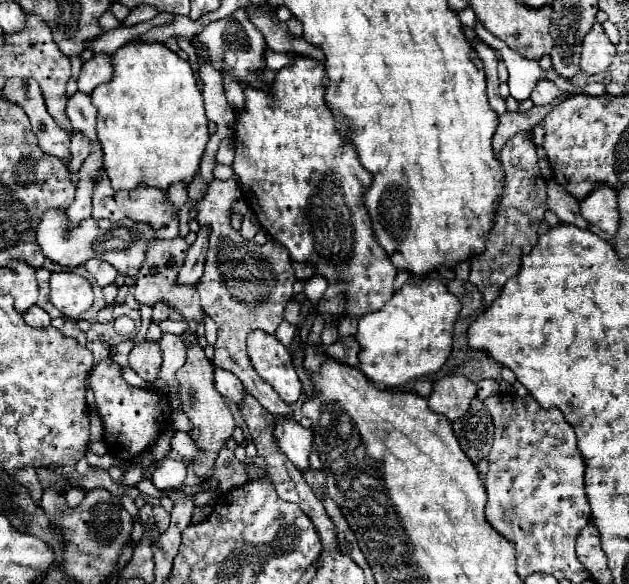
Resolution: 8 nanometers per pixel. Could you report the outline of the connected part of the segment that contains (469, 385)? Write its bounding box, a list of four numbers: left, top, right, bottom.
[428,374,476,422]

